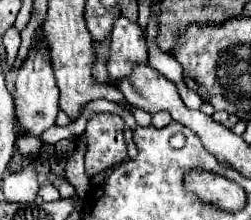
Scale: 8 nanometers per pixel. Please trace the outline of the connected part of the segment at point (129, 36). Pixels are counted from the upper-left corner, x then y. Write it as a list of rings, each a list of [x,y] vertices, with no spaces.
[[[118,17],[110,37],[110,79],[128,77],[136,63],[148,63],[144,29],[128,17]]]

